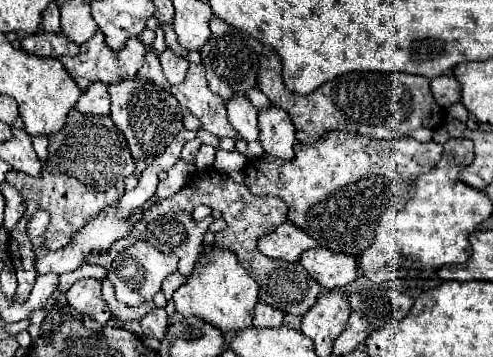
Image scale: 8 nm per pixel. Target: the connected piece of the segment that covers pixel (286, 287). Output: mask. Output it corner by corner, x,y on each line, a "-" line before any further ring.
215,170
206,172
198,172
194,174
196,178
192,178
184,188
180,188
172,198
166,198
162,202
154,202
150,204
150,208
144,212
142,220
152,222
154,218
168,214
168,212
176,212
176,210
186,210
192,212
198,204
210,206
210,208
218,208
224,214
226,220
226,228
222,232
216,234
216,244
224,244
224,248
232,250
238,256
238,262
244,266
244,270
252,276
258,278
260,284
260,300
286,312
286,314
304,314
318,298
320,294
320,284
312,278
306,276
306,272
302,272
300,264
286,264
282,260
270,260
266,256
262,256
256,248
256,238
270,234
274,228
278,228
278,224
282,224
286,220
286,204
278,198
278,196
254,196
248,192
248,188
244,184
236,184
230,176
222,176

